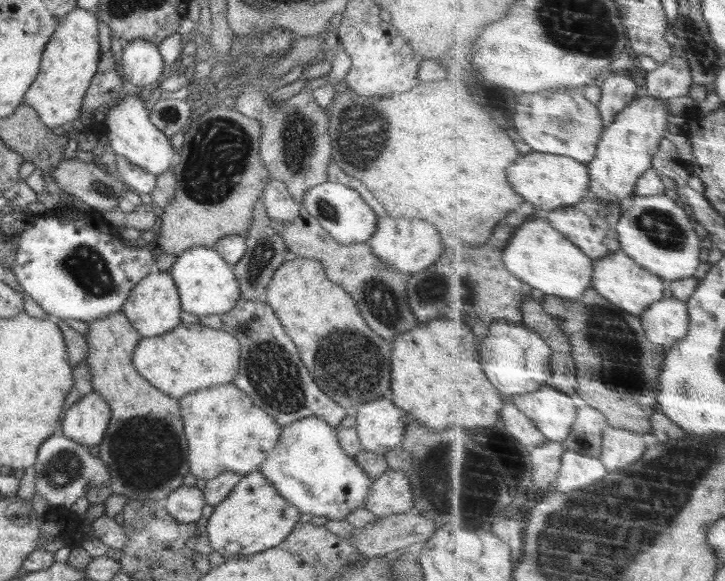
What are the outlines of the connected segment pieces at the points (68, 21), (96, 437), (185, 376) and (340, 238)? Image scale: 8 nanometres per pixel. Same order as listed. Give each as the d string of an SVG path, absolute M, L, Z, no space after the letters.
M74 8L58 23L58 29L43 50L38 74L24 95L24 103L34 108L42 124L50 129L66 126L80 116L84 95L101 57L98 22L95 11Z
M91 391L63 414L59 432L80 445L99 446L105 437L110 417L108 403Z
M181 323L180 325L176 326L176 328L173 328L172 330L169 330L164 334L156 335L153 337L142 337L138 341L136 348L133 350L133 365L136 367L138 374L141 374L148 382L150 382L150 384L152 384L152 386L155 386L156 388L158 388L158 390L164 392L164 394L169 394L170 396L172 396L172 398L177 399L181 399L185 394L193 393L195 390L231 383L232 379L234 378L234 376L236 376L236 373L240 368L239 362L240 343L238 342L238 339L229 332L226 332L224 330L216 330L214 328L208 328L207 326L204 326L200 323L189 324L187 326Z
M326 181L313 186L303 194L302 207L306 209L336 242L341 244L362 244L370 240L377 227L376 214L362 198L362 195L348 186Z

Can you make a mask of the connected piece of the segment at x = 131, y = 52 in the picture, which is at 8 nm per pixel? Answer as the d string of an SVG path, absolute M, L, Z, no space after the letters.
M141 39L124 42L120 64L128 82L134 86L155 83L160 75L168 73L158 47Z

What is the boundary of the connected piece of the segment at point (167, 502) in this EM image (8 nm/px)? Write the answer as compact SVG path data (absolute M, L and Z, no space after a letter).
M182 484L173 490L163 501L168 514L181 523L194 523L200 520L206 502L203 490Z

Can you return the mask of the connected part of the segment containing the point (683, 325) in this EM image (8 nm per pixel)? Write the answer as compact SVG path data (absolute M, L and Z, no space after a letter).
M674 296L652 305L641 319L647 337L667 348L686 338L692 326L688 301Z

